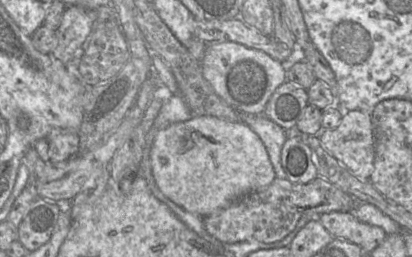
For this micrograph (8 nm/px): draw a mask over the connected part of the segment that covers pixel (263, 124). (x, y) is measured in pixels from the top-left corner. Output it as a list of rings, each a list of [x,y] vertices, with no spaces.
[[[263,114],[245,115],[242,122],[249,126],[263,142],[268,152],[276,178],[286,179],[286,174],[281,164],[281,150],[289,136],[289,131],[286,131]]]

